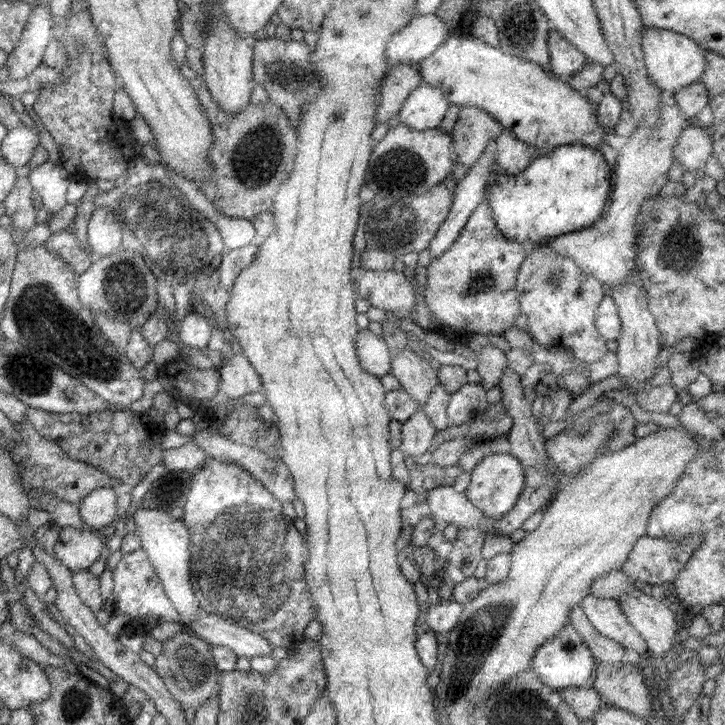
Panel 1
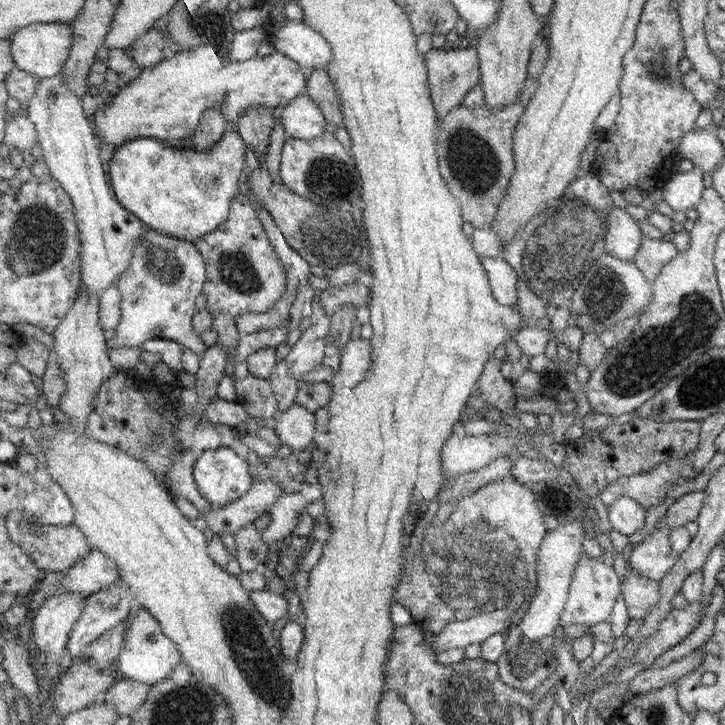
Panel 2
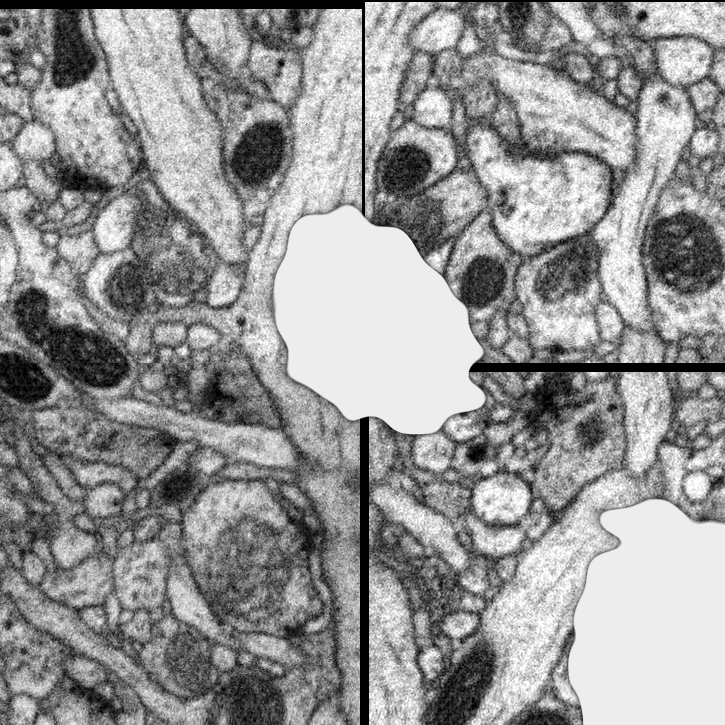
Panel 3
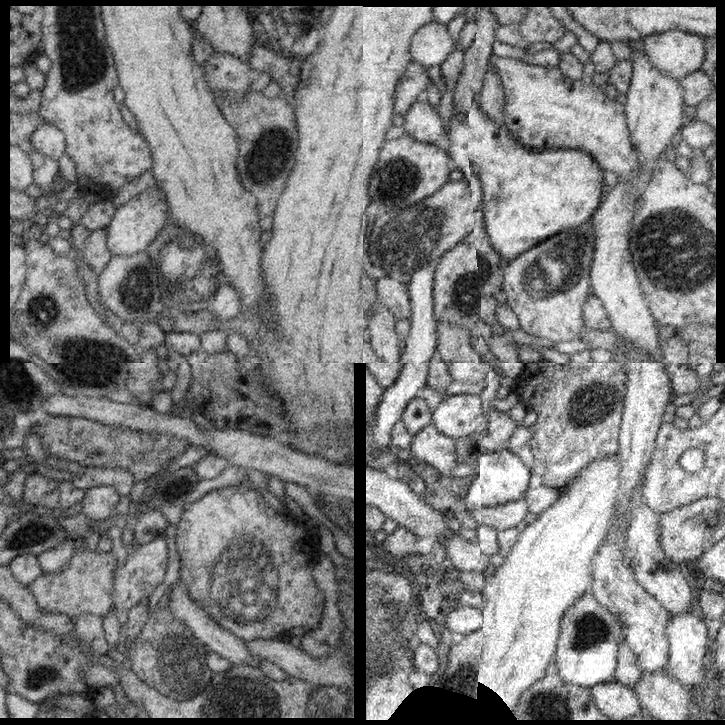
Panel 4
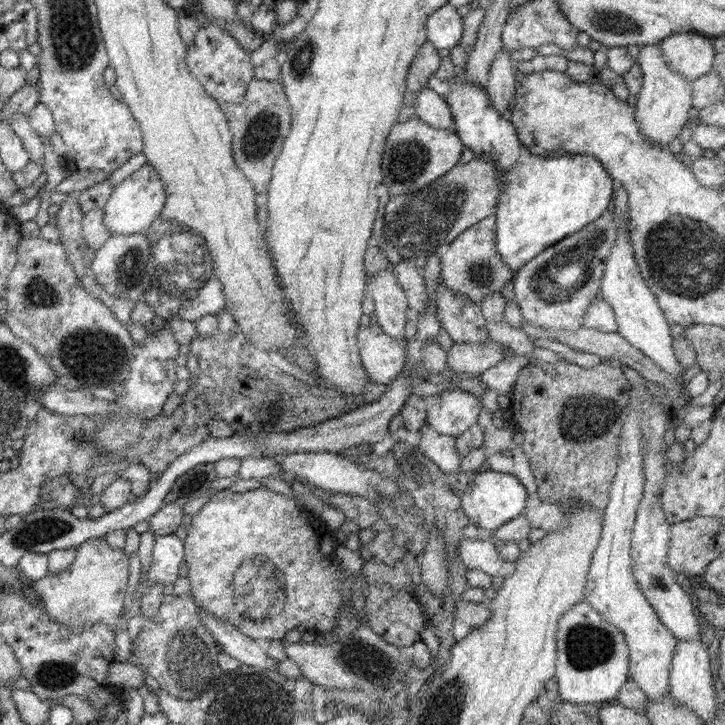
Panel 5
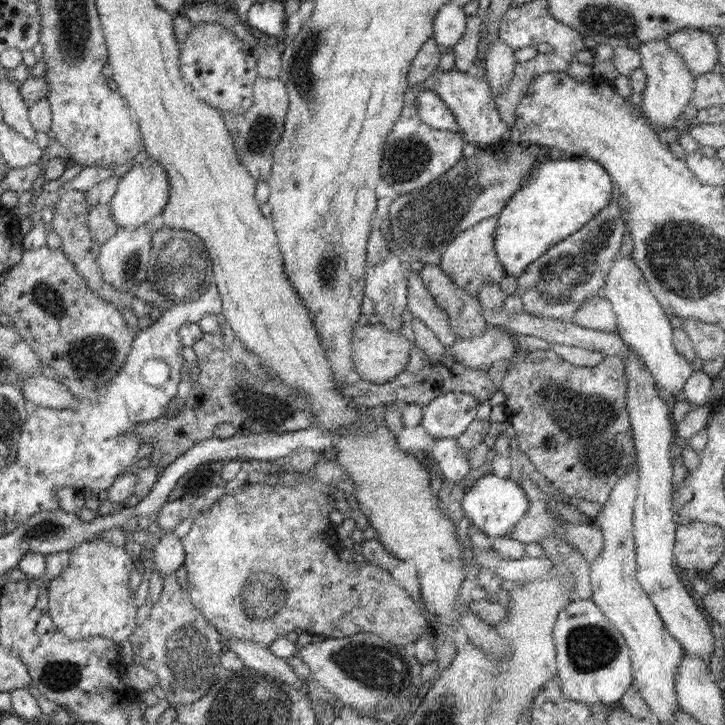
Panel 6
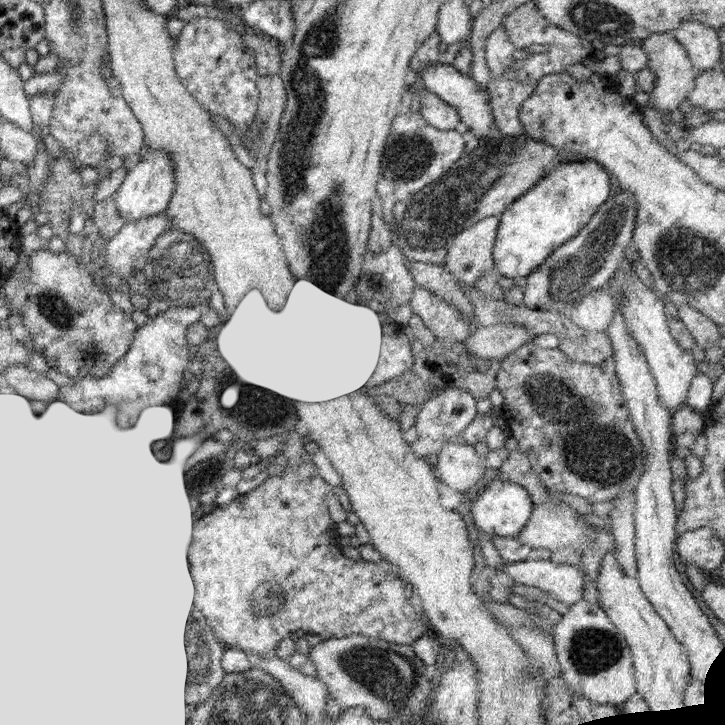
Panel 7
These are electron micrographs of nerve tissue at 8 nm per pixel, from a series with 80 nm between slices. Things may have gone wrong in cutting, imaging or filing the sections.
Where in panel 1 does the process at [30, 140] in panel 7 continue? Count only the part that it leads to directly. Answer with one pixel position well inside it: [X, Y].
[0, 176]

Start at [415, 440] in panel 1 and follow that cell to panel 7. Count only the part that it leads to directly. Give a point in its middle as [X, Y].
[461, 468]

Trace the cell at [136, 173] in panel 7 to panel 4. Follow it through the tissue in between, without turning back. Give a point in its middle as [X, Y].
[135, 225]

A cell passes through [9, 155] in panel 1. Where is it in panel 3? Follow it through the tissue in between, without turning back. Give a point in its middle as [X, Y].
[35, 141]

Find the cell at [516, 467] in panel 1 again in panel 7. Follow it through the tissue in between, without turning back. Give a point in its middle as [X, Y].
[502, 509]

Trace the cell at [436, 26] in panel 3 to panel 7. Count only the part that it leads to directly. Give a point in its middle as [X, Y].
[455, 24]

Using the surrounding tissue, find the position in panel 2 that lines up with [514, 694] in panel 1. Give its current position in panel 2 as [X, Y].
[204, 683]

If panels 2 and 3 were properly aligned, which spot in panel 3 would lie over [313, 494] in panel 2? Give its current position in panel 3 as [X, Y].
[411, 514]

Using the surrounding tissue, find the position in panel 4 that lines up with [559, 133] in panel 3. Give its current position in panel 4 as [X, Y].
[548, 128]

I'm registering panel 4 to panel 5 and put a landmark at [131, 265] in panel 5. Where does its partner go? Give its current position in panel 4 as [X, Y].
[140, 281]

